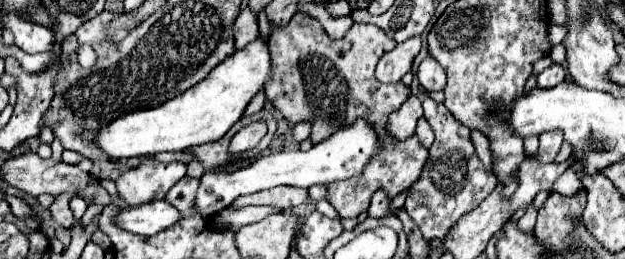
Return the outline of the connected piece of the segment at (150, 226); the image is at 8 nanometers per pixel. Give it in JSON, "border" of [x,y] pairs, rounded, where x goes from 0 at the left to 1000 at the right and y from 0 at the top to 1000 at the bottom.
{"border":[[[242,776],[222,799],[197,807],[187,830],[187,861],[222,907],[248,907],[254,892],[264,892],[290,853],[290,822],[267,776]]]}

